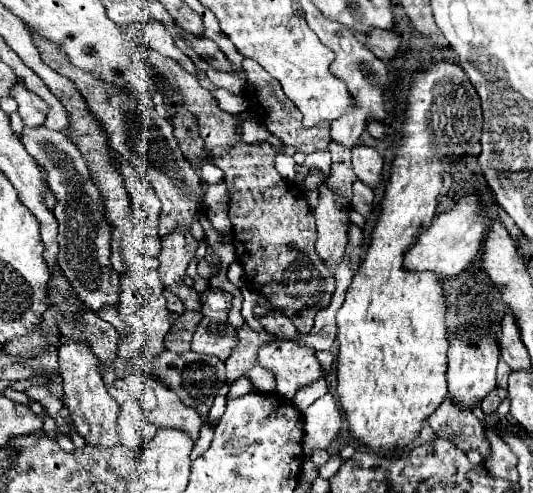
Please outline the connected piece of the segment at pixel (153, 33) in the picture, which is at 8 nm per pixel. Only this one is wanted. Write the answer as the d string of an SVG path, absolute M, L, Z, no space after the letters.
M150 19L150 25L148 25L148 27L150 27L150 43L152 43L152 47L154 47L156 51L160 51L160 53L166 55L166 57L176 59L186 71L190 71L190 73L196 71L196 65L192 63L192 59L190 59L188 55L184 55L184 53L176 47L170 31L168 31L160 21Z

